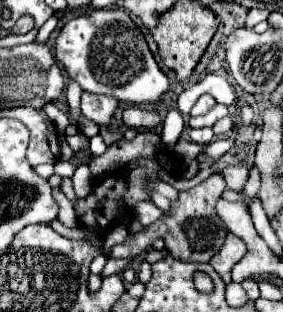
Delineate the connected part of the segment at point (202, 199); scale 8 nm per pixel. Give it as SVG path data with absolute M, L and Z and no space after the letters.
M221 175L207 177L197 187L179 193L179 201L173 203L171 211L165 213L165 217L161 221L157 221L157 225L149 225L139 235L135 235L135 249L131 249L129 245L115 245L109 253L109 257L117 257L117 259L127 259L133 255L137 257L147 247L151 247L151 243L155 239L163 239L167 251L173 257L177 257L181 261L207 263L209 257L213 257L213 253L217 253L217 249L221 249L221 241L227 231L227 227L215 213L215 203L221 197L221 193L223 193L223 177Z

